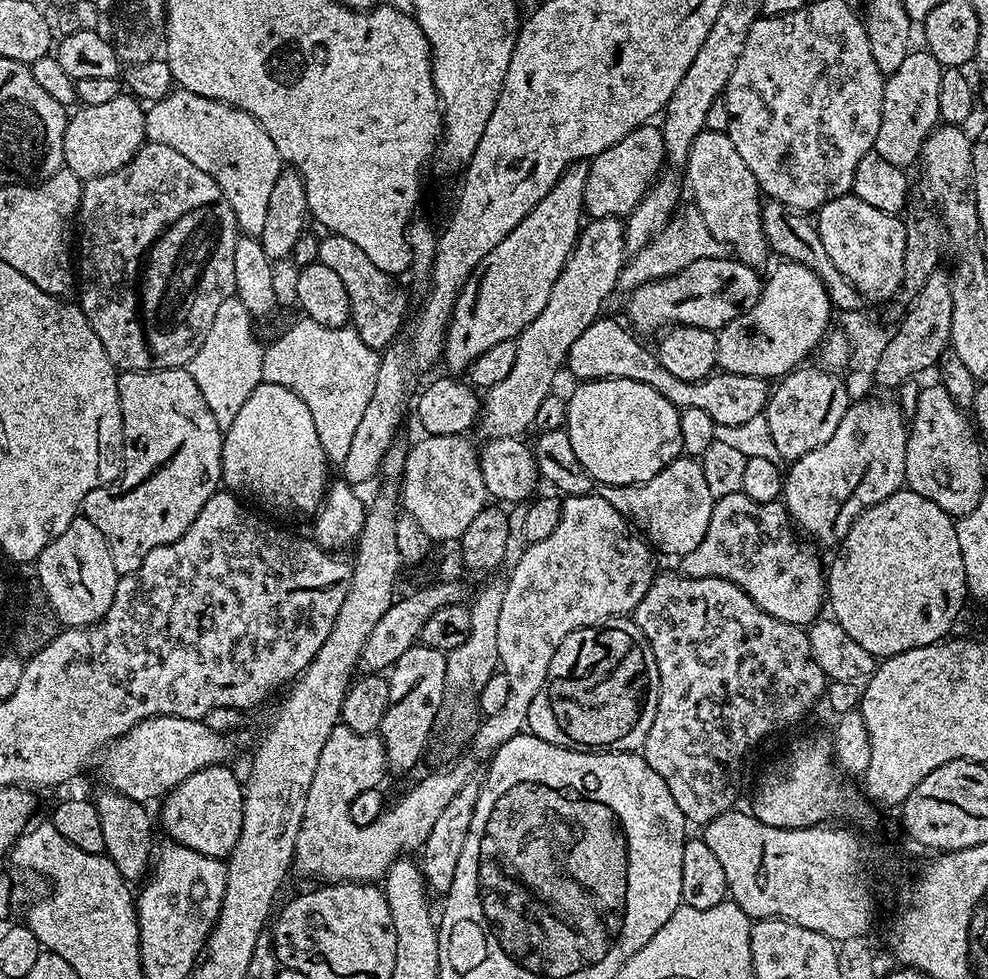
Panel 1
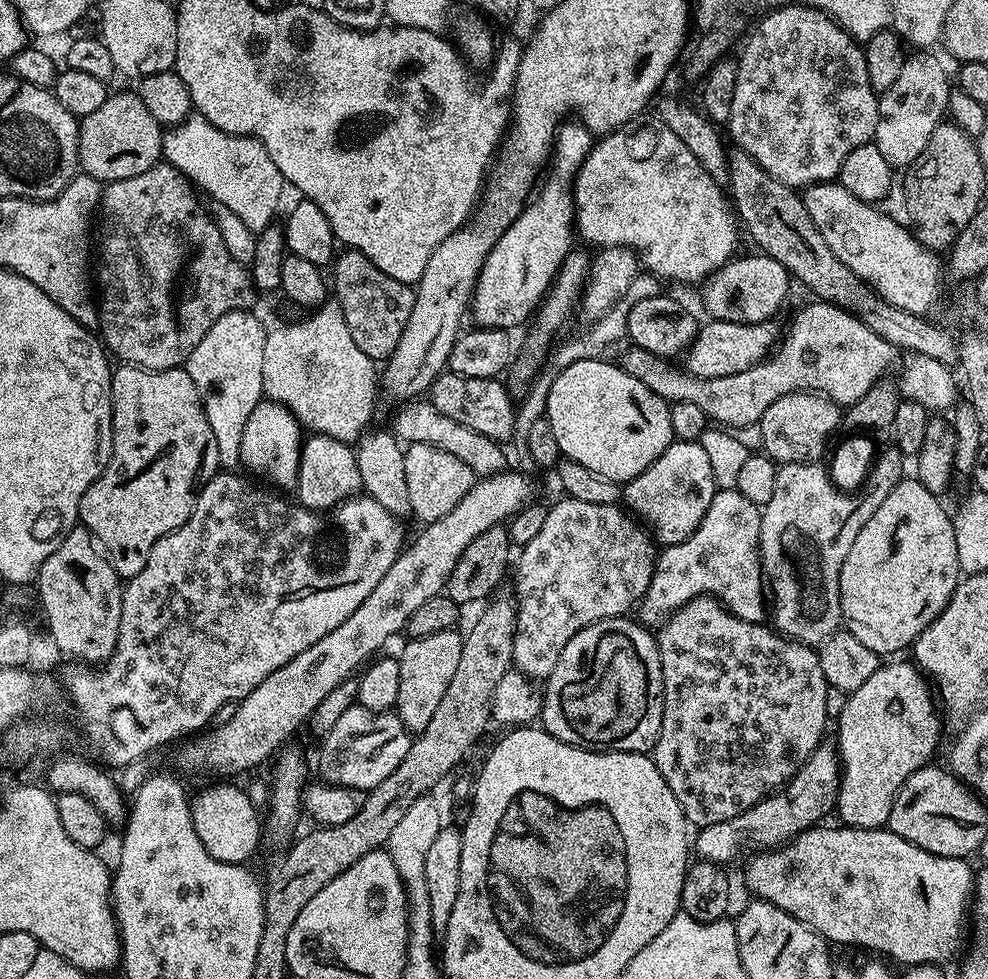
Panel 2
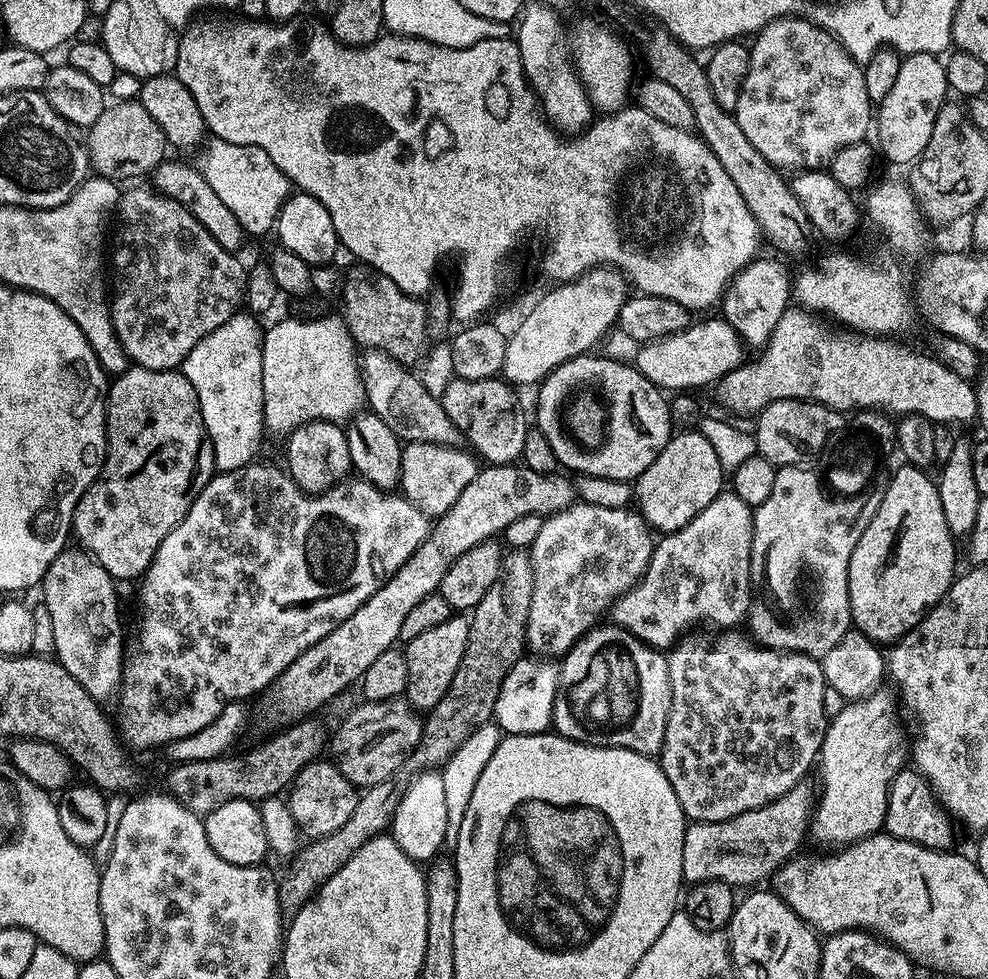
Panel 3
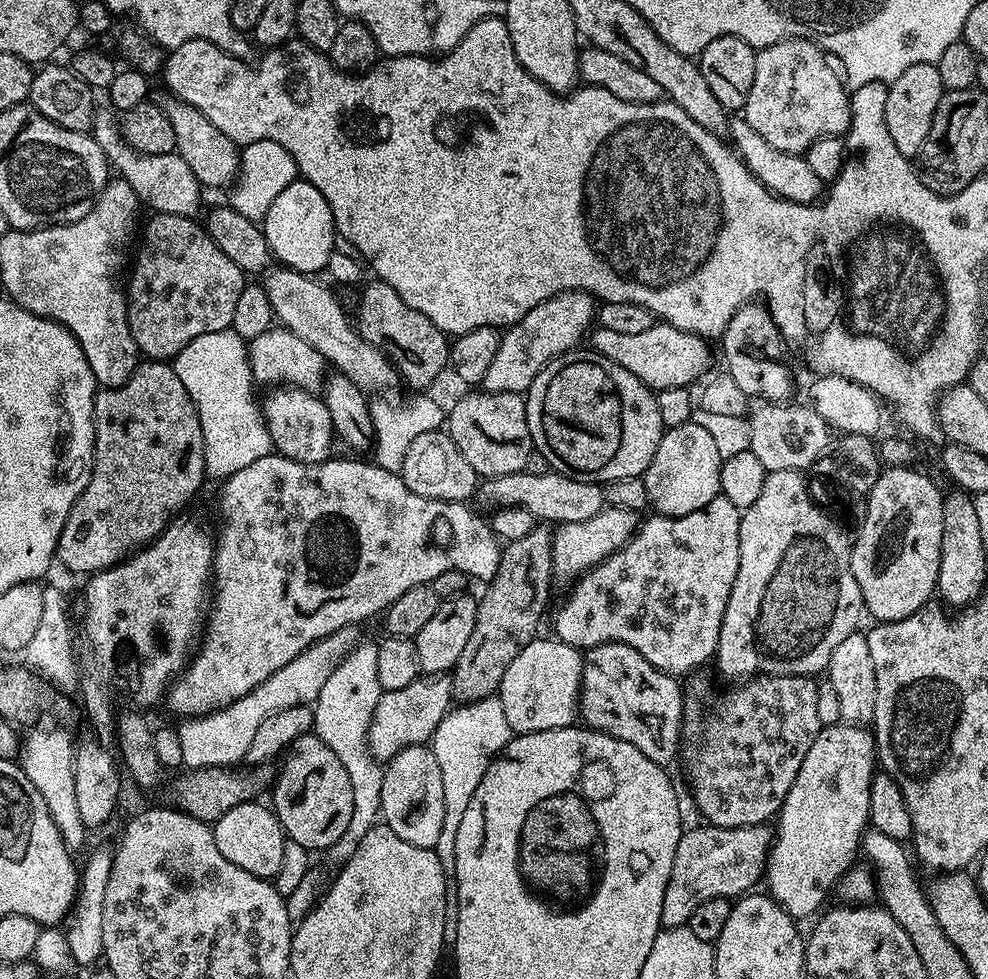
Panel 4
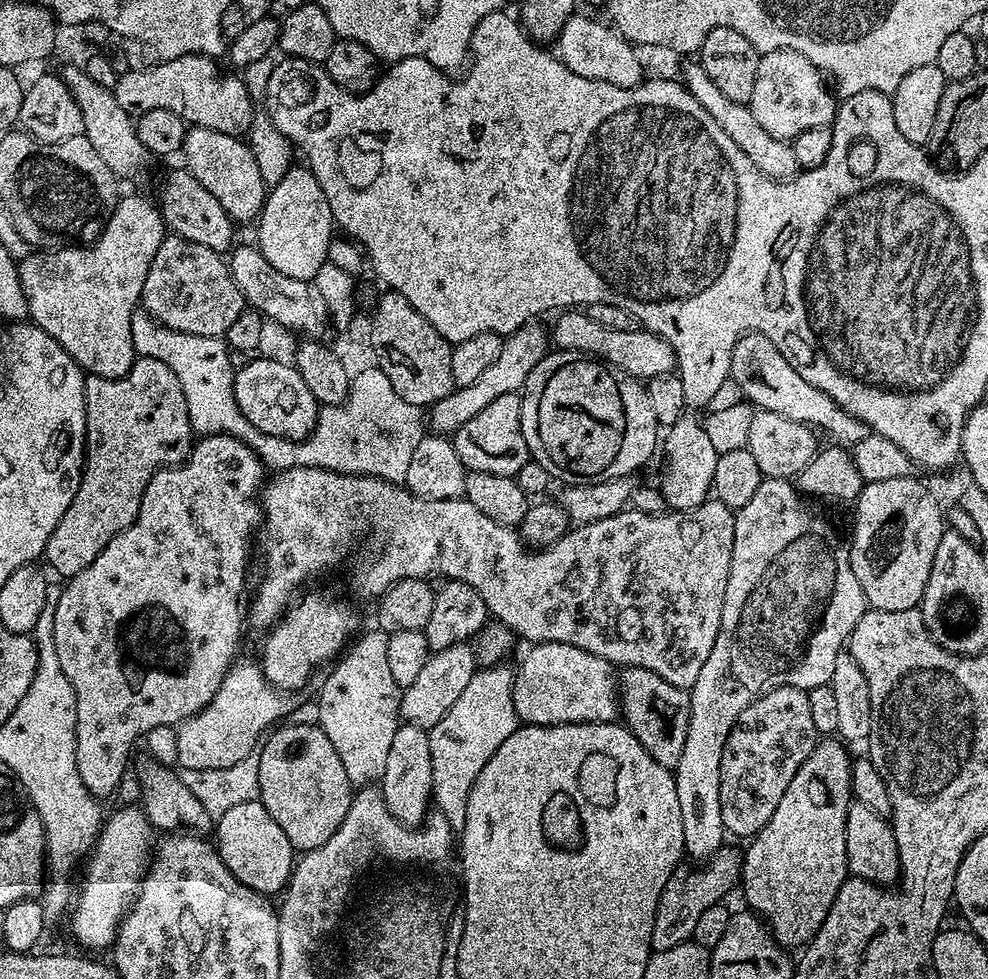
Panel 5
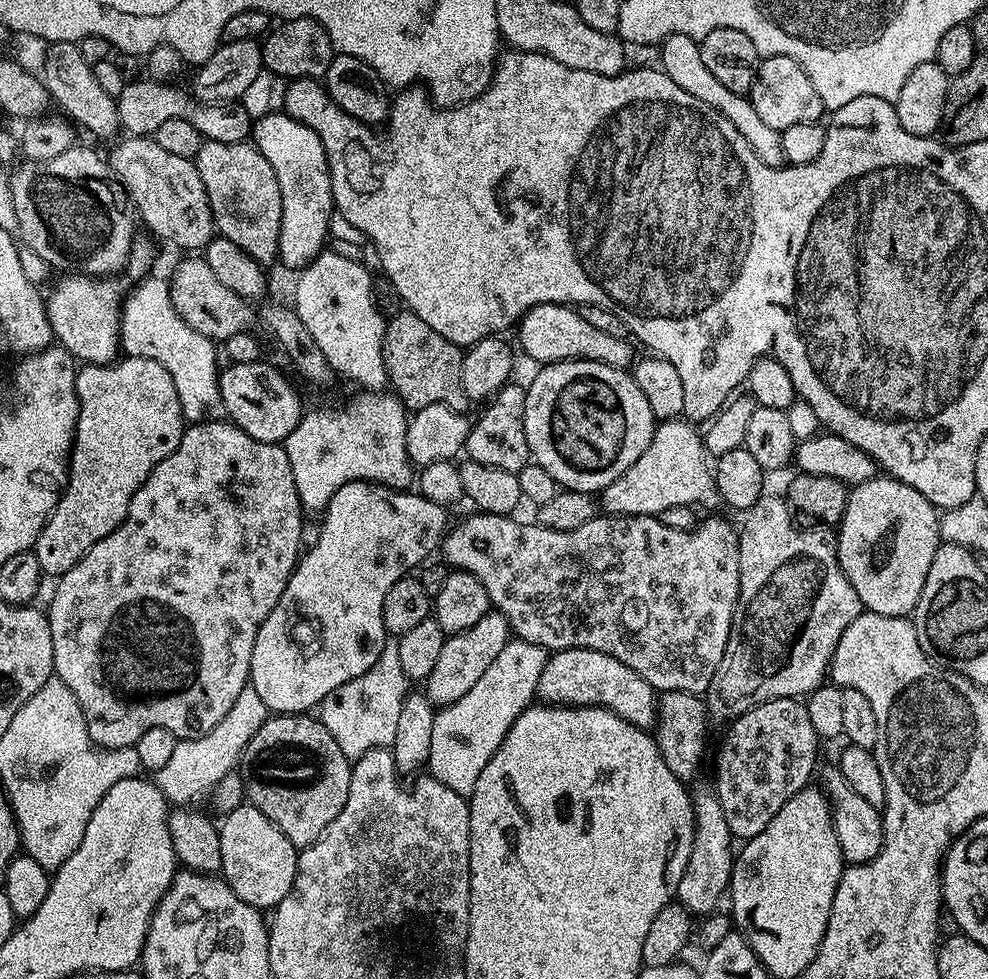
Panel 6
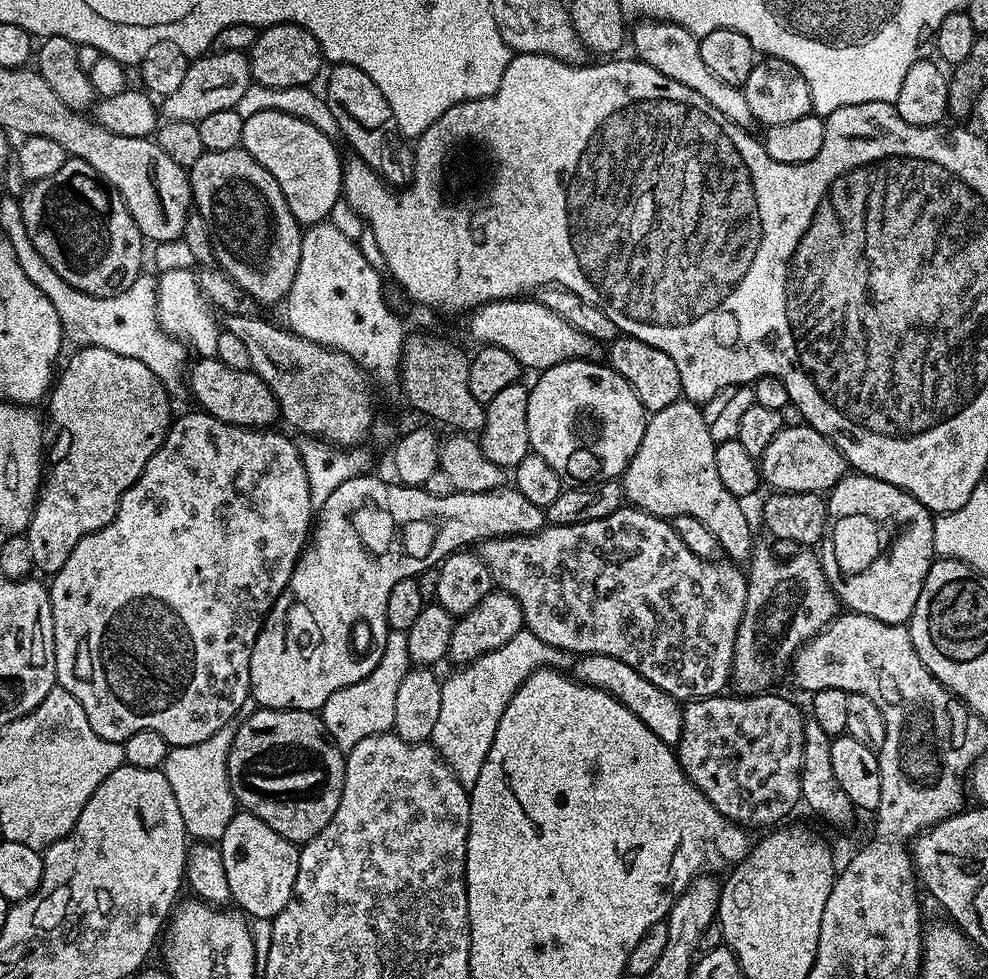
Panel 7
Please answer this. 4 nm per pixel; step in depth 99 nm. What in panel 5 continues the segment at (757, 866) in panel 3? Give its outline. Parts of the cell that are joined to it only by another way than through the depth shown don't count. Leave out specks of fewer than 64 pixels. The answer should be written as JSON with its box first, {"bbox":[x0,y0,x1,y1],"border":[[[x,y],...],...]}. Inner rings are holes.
{"bbox":[650,846,742,953],"border":[[[731,846],[718,849],[709,860],[703,861],[702,867],[687,868],[681,866],[672,873],[662,890],[662,898],[658,898],[658,910],[654,914],[654,930],[650,934],[653,953],[662,950],[674,950],[674,946],[687,944],[692,939],[694,925],[698,917],[710,906],[721,903],[724,895],[742,880],[742,856]]]}

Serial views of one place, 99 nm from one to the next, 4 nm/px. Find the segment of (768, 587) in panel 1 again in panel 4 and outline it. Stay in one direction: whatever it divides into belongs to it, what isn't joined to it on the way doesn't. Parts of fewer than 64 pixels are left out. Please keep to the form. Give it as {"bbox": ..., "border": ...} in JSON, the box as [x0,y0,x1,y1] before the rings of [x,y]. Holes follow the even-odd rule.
{"bbox":[555,495,741,678],"border":[[[721,495],[713,498],[705,508],[682,517],[650,515],[651,517],[645,524],[643,521],[637,527],[636,532],[626,542],[626,546],[622,546],[612,556],[608,556],[602,563],[591,568],[589,572],[584,573],[573,583],[576,585],[573,586],[572,593],[561,602],[560,609],[556,612],[557,633],[555,632],[555,635],[559,641],[579,650],[587,650],[603,644],[625,644],[638,650],[638,654],[642,654],[642,658],[646,658],[646,662],[650,662],[650,666],[662,670],[667,676],[677,678],[684,678],[691,668],[696,668],[699,664],[706,663],[707,660],[709,663],[716,655],[722,618],[726,614],[726,602],[730,598],[730,590],[734,586],[734,578],[738,574],[738,534],[740,533],[741,515],[741,509],[736,508],[734,502],[730,502]]]}

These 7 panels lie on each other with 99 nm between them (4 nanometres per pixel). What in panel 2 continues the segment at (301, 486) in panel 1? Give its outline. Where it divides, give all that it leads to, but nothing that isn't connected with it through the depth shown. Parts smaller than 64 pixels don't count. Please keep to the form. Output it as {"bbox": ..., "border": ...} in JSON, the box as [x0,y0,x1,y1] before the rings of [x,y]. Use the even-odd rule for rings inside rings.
{"bbox":[241,399,302,489],"border":[[[265,399],[254,410],[254,414],[250,414],[250,418],[242,430],[241,465],[245,469],[248,467],[247,471],[253,477],[261,476],[261,478],[256,478],[275,486],[277,489],[295,489],[302,443],[300,433],[302,433],[300,422],[293,416],[290,409],[284,408],[283,405],[273,400]]]}

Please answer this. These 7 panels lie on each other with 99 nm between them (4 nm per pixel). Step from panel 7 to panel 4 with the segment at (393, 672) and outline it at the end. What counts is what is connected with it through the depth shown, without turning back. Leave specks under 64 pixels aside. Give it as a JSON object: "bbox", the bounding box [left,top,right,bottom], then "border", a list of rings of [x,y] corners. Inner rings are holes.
{"bbox":[314,642,384,866],"border":[[[361,642],[344,657],[344,660],[326,678],[326,686],[322,686],[322,694],[318,694],[314,705],[314,734],[334,754],[338,754],[338,762],[346,766],[346,775],[350,777],[350,790],[354,790],[354,814],[350,818],[350,826],[346,826],[346,834],[334,842],[326,850],[326,856],[342,866],[358,850],[362,838],[370,829],[375,828],[382,813],[382,778],[384,768],[381,761],[373,760],[366,743],[368,727],[374,718],[374,710],[378,706],[381,694],[378,682],[378,650],[376,644]]]}

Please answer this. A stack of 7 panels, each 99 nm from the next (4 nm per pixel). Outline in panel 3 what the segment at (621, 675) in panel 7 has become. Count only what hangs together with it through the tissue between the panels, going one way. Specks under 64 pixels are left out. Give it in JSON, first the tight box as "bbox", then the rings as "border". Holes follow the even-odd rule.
{"bbox":[493,657,560,736],"border":[[[521,657],[503,679],[493,719],[505,735],[528,736],[530,733],[545,732],[551,727],[553,704],[556,702],[556,692],[559,688],[560,668],[557,663],[543,659]]]}

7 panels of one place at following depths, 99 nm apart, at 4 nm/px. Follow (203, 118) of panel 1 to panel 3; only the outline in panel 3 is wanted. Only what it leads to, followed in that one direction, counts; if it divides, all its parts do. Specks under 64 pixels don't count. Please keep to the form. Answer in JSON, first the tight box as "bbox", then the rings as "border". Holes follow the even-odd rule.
{"bbox":[202,139,290,237],"border":[[[218,139],[211,143],[203,149],[202,171],[206,182],[210,182],[218,198],[222,198],[222,203],[234,214],[234,218],[238,218],[249,237],[264,236],[267,232],[269,235],[275,229],[278,214],[290,195],[288,176],[278,170],[278,166],[274,166],[274,158],[258,146],[238,146]]]}

